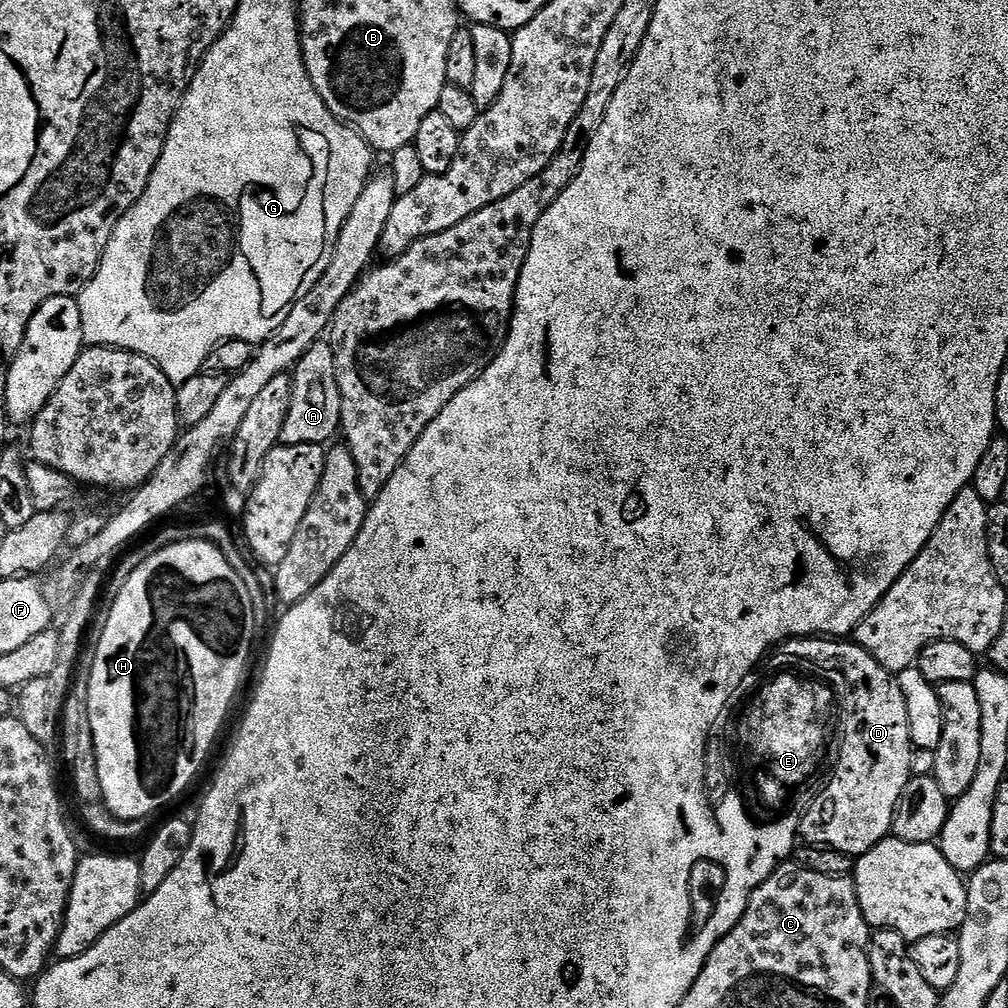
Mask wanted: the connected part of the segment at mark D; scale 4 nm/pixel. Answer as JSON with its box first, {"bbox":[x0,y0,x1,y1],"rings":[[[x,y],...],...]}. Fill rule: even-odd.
{"bbox":[782,638,913,858],"rings":[[[797,638],[785,640],[782,652],[800,652],[816,664],[828,668],[828,676],[836,685],[842,697],[842,739],[840,758],[816,801],[800,819],[799,839],[808,846],[823,846],[844,852],[847,856],[859,858],[867,854],[875,844],[889,839],[896,807],[900,805],[902,790],[906,790],[912,779],[910,754],[913,744],[910,734],[910,720],[907,718],[906,699],[902,696],[897,677],[887,672],[861,644],[848,638]]]}

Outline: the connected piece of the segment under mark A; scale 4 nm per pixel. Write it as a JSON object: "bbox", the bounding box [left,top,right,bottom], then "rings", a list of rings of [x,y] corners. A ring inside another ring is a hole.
{"bbox":[280,342,343,446],"rings":[[[318,342],[310,346],[310,350],[306,350],[306,354],[298,361],[294,369],[290,414],[286,414],[286,426],[282,426],[280,443],[290,446],[327,445],[329,443],[327,440],[335,432],[337,435],[341,431],[340,411],[343,401],[338,390],[335,347],[328,342]]]}

